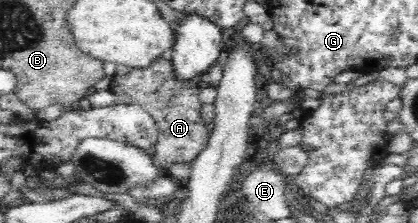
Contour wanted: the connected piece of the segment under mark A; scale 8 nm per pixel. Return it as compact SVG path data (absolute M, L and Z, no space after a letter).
M160 55L147 66L131 68L117 65L111 78L110 91L115 105L140 106L151 115L158 128L155 144L151 147L151 160L165 174L177 163L191 163L209 146L211 131L205 128L201 118L199 90L205 86L205 73L199 73L188 79L182 79L175 73L173 61L168 55Z

